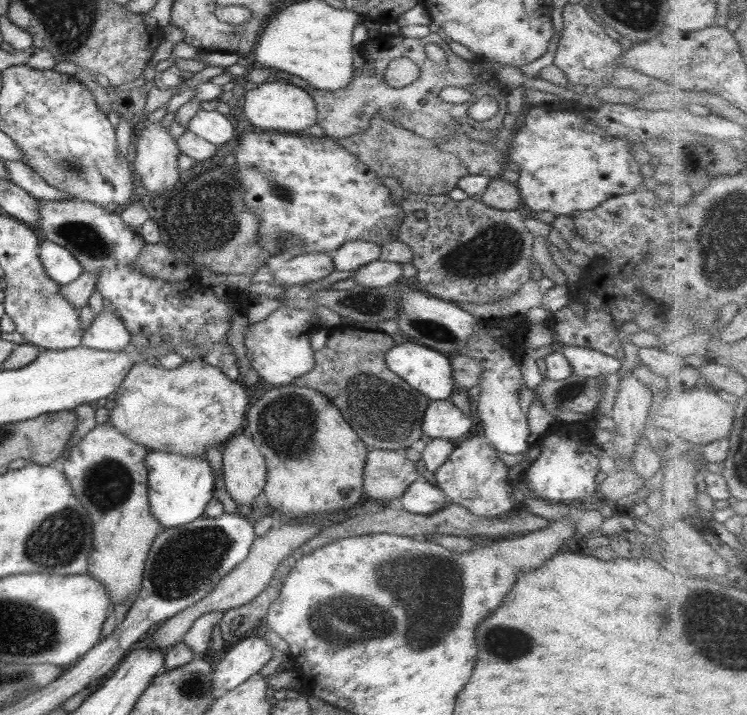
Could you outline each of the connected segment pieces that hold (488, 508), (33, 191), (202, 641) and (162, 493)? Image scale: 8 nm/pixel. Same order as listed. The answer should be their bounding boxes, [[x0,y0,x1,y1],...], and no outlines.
[[433,435,520,517],[5,160,71,200],[182,611,225,658],[145,451,214,527]]

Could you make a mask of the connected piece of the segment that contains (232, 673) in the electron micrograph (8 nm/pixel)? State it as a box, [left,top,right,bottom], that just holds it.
[212,635,274,694]

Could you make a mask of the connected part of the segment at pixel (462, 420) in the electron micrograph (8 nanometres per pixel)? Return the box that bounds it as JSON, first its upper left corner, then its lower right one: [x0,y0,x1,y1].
[422,400,472,439]

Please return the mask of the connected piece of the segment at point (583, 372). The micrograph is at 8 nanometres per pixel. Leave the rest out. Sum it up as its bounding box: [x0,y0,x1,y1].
[562,346,622,378]

